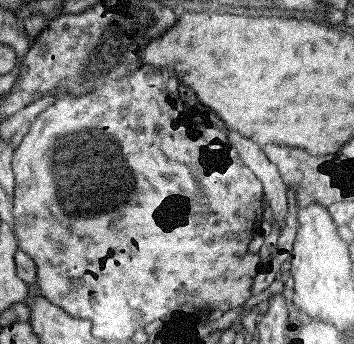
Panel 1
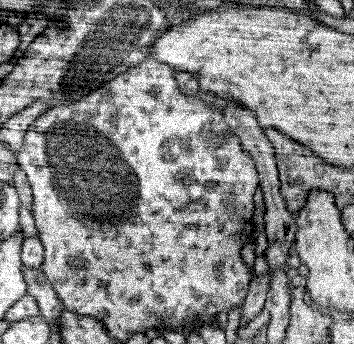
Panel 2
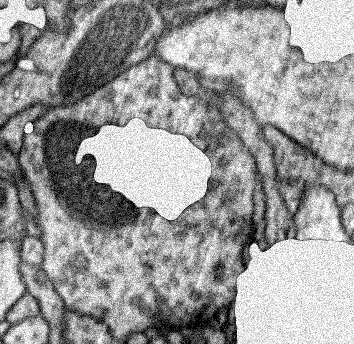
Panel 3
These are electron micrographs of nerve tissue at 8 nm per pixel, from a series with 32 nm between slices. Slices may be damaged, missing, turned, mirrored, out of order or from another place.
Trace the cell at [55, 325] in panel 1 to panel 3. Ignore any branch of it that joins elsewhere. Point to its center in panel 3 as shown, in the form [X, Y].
[93, 337]

